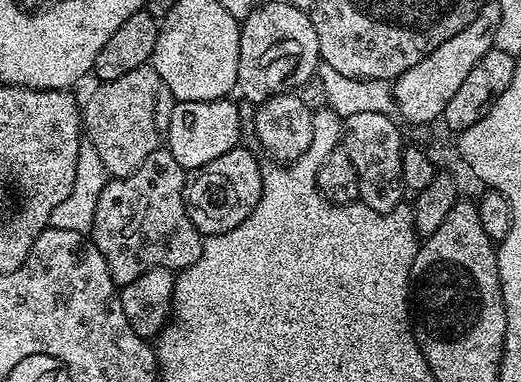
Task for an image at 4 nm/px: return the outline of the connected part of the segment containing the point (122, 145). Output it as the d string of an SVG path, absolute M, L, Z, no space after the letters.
M149 64L134 68L134 72L126 72L126 76L118 76L118 80L100 82L97 87L92 99L83 103L82 126L87 141L98 148L98 156L102 156L102 164L109 175L125 178L136 171L150 152L161 149L162 115L166 106L160 103L160 97L166 94L164 81Z

